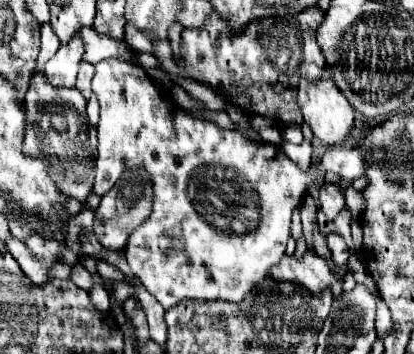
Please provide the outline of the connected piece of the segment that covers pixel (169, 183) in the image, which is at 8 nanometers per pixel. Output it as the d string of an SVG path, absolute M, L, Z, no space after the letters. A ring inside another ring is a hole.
M115 57L103 59L95 65L93 93L101 105L97 123L99 155L95 159L93 191L97 195L105 195L117 183L123 169L139 165L143 165L151 175L155 191L151 217L131 233L125 247L131 271L165 309L185 299L241 303L253 285L263 281L271 267L285 255L291 213L301 205L309 185L319 177L319 173L323 173L321 161L311 163L307 171L301 171L287 155L279 159L281 149L277 145L249 141L239 131L221 129L209 121L187 115L173 101L165 101L165 93L149 81L141 65L131 65ZM239 189L249 189L257 199L247 199L245 193L239 193ZM219 213L221 225L213 231L213 219L209 221L209 215Z

